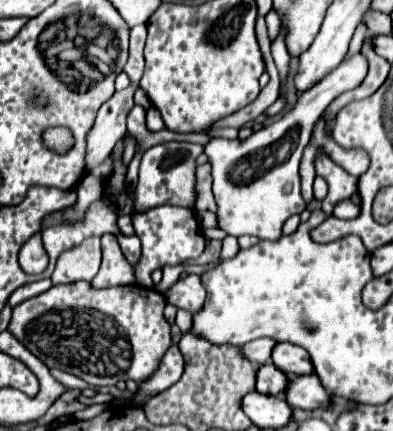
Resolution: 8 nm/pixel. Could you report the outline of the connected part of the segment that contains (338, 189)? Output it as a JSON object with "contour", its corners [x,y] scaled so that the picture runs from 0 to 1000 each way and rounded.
{"contour":[[[817,348],[807,353],[807,367],[802,367],[802,394],[837,427],[837,450],[819,466],[819,487],[832,501],[842,501],[847,478],[863,464],[893,459],[908,445],[908,413],[898,413],[873,390],[863,390],[858,381],[847,381],[847,371],[827,353],[817,353]]]}

